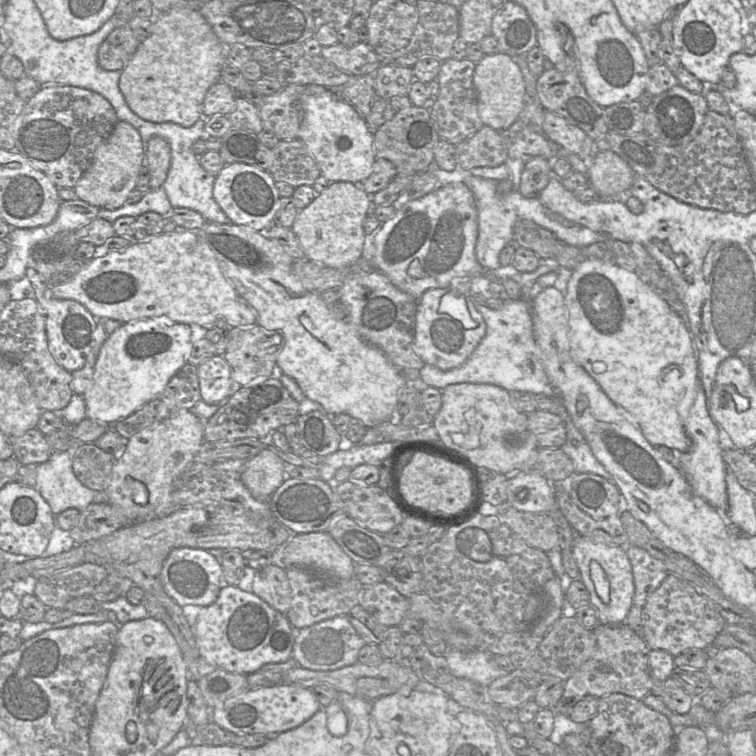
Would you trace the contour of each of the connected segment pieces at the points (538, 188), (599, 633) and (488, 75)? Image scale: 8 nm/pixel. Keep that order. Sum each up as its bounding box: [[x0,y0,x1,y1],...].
[[517,156,553,198],[552,623,652,715],[473,52,526,132]]

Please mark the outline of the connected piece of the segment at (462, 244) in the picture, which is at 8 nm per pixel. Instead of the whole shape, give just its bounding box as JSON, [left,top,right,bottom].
[371,182,559,301]

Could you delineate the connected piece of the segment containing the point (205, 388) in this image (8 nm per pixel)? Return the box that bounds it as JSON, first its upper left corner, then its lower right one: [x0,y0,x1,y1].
[197,355,234,404]

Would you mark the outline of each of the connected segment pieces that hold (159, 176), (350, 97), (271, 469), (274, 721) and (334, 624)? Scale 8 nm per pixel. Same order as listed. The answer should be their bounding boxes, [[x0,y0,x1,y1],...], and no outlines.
[[146,136,171,190],[329,75,390,134],[242,449,287,501],[212,683,321,734],[293,615,366,670]]

